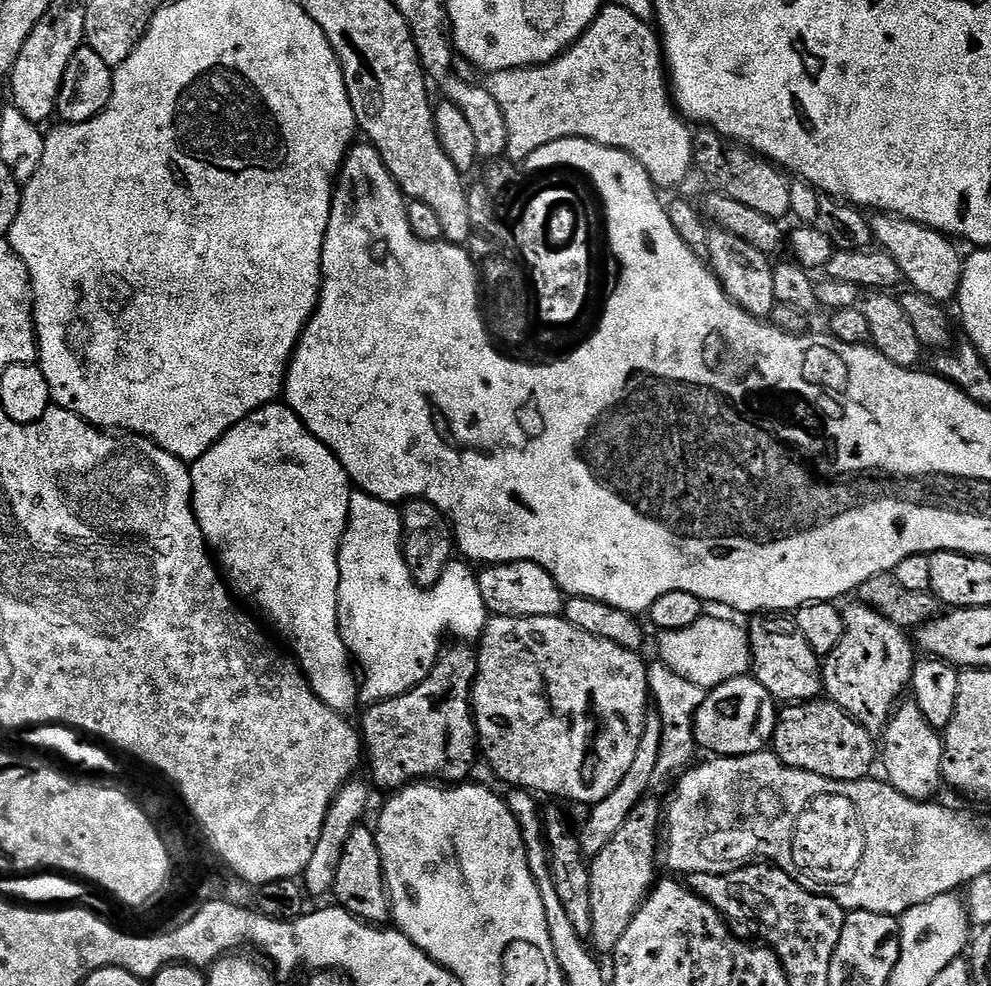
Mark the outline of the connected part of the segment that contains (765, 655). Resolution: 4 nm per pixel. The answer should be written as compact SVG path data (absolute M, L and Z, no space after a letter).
M772 614L763 617L764 624L747 625L748 644L752 647L751 675L771 694L777 702L807 702L817 699L822 692L822 660L795 630L771 632L777 617Z

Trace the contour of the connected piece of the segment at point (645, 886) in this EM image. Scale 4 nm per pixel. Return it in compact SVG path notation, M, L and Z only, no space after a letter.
M645 798L632 811L630 818L626 818L622 830L614 834L610 846L606 846L602 854L591 857L588 870L592 915L590 944L597 953L611 954L616 949L622 934L626 934L634 914L638 914L644 899L657 883L656 860L658 864L658 837L661 832L662 804Z

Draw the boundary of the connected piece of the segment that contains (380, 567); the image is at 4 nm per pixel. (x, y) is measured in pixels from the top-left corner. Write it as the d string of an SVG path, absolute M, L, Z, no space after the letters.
M353 491L348 525L338 554L338 622L340 637L346 642L348 653L362 673L361 701L389 700L418 686L418 682L422 682L422 678L430 674L434 662L440 657L441 647L445 643L444 636L452 635L452 638L460 642L476 642L483 636L490 613L486 602L482 602L480 581L477 573L468 569L471 567L467 563L456 563L447 564L442 578L438 578L433 588L418 587L404 557L404 522L401 509L365 492Z

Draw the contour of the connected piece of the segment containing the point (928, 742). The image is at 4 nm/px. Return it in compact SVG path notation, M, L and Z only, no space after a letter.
M914 702L901 703L896 711L892 713L888 719L888 725L884 727L882 733L882 764L884 760L884 768L888 783L894 786L894 790L898 790L902 794L906 794L906 798L911 800L931 801L932 796L939 788L942 788L942 754L944 753L943 735L934 726L930 726L930 722L926 722L926 714L922 714L922 710L918 710L918 706Z

